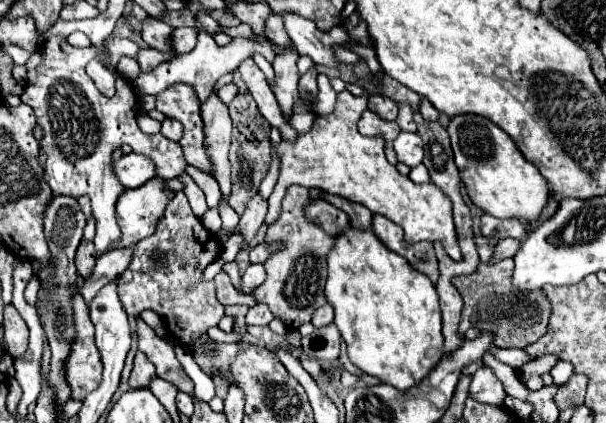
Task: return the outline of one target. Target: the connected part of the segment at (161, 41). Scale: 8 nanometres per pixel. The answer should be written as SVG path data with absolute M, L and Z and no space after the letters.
M147 19L143 29L141 29L141 37L143 41L161 51L161 53L173 53L171 49L171 35L173 35L173 27L171 25L165 25L163 21L157 21L157 19Z

